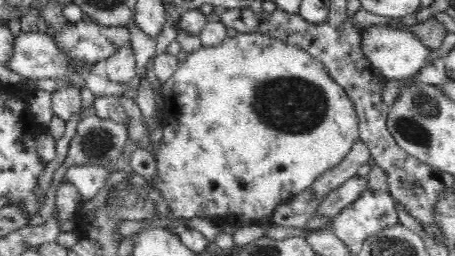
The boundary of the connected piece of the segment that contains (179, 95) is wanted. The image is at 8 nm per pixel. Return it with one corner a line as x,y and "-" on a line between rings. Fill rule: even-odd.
238,33
236,36
232,36
232,38
227,37
222,43
218,43
217,46
210,47
201,47
198,50
192,51
189,53
188,57
184,62
180,62
177,66
176,70
172,72
172,76
170,78
161,82
162,85
162,95
163,96
163,116
160,119
160,125
162,126
162,138
158,143
157,148
154,150
154,156
156,160
156,178
152,178
150,183
146,181
146,185
149,188
156,188
158,192
160,192
161,196
163,196
167,206
169,206
169,212
172,212
172,216
174,218
182,218
182,220
186,220
186,218
208,218
211,222
214,222
216,225
223,226
228,224
230,226
234,226
234,228
240,228
242,226
262,226
268,218
273,217
273,212
276,210
276,207
279,204
284,204
288,197
294,196
294,194
300,194
303,190
306,190
308,186
310,186
319,176
322,176
326,170
330,170
336,164
340,164
340,161
348,154
351,146
361,140
360,136
360,119
358,111
356,111
356,107
354,107
354,103
352,103
352,99
348,97
347,90
344,90
343,86
340,86
339,82
336,82
335,78
332,78
332,75
328,72
324,63
318,59
314,58
309,52
306,52
303,48
292,46
288,43
284,43
282,40
278,38
273,38
270,34
261,34
261,33

